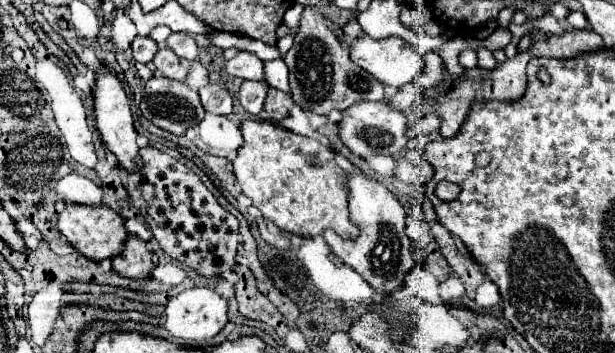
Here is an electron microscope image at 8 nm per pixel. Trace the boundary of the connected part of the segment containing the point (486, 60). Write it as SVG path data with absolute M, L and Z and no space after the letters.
M478 49L478 65L480 65L482 69L494 69L498 63L496 63L496 59L494 59L492 51Z

